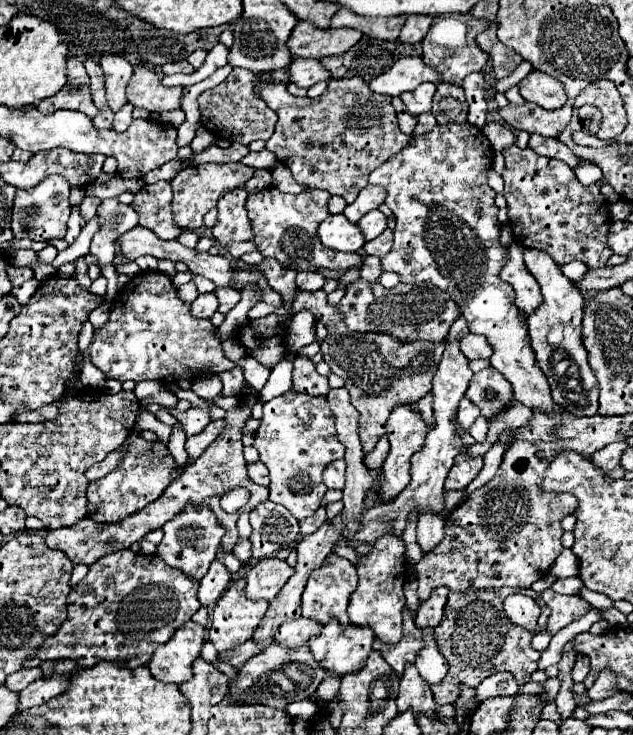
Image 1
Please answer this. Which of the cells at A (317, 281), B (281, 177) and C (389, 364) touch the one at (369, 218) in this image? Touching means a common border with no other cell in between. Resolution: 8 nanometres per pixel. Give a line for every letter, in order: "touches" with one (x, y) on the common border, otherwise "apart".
A: apart
B: apart
C: apart

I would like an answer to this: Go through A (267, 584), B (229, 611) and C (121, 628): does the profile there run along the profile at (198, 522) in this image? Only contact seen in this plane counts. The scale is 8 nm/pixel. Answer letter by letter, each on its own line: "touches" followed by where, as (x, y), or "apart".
A: apart
B: apart
C: touches (176, 568)

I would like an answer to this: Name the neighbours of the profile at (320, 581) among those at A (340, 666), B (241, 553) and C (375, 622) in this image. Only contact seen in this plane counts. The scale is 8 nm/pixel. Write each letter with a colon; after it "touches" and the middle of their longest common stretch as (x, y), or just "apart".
A: touches (338, 622)
B: apart
C: touches (351, 594)

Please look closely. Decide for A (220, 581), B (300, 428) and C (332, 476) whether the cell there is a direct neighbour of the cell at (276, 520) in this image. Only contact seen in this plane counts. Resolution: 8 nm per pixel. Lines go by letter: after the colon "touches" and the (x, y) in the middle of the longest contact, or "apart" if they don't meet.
A: apart
B: touches (285, 507)
C: apart

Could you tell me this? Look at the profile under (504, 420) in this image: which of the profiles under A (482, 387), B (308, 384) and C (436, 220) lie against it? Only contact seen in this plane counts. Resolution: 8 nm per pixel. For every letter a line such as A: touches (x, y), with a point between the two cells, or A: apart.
A: touches (502, 411)
B: apart
C: touches (522, 403)

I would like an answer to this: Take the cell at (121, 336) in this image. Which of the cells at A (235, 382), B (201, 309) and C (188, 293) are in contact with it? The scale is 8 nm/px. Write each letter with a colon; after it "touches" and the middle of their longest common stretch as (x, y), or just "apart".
A: touches (226, 370)
B: touches (195, 316)
C: touches (180, 298)

